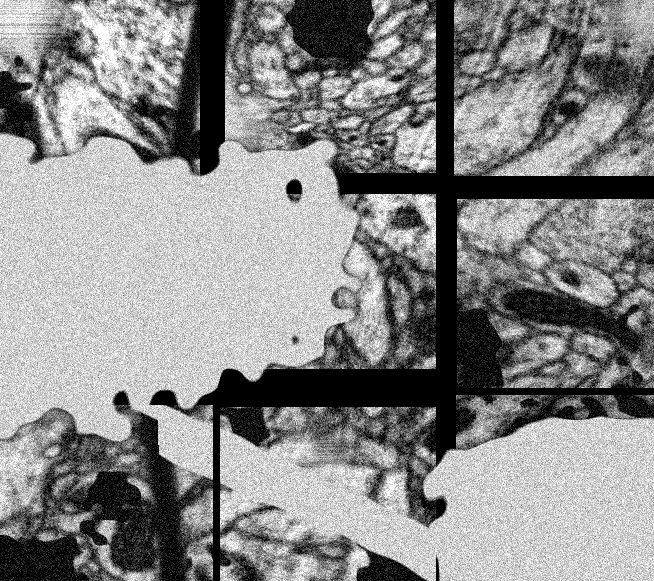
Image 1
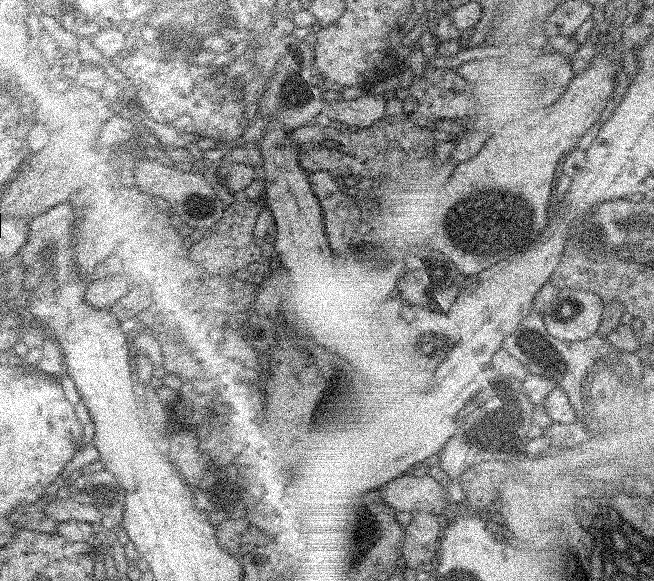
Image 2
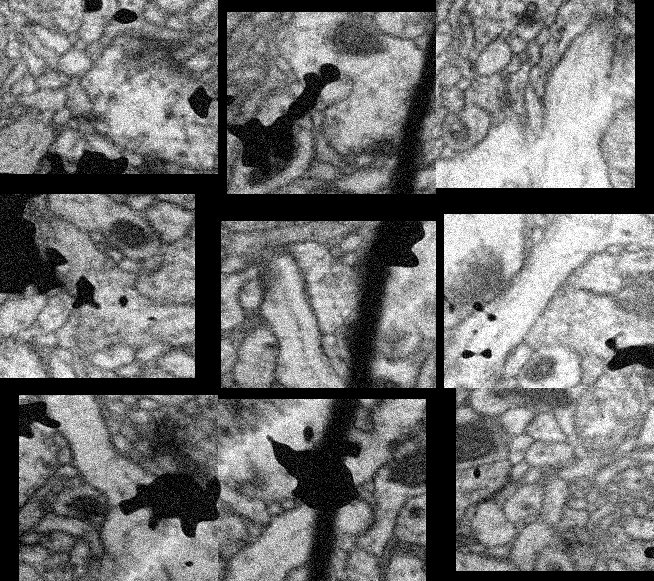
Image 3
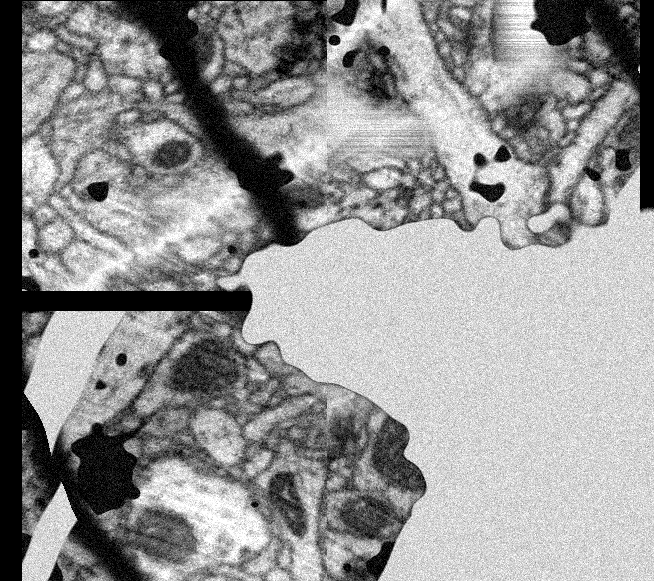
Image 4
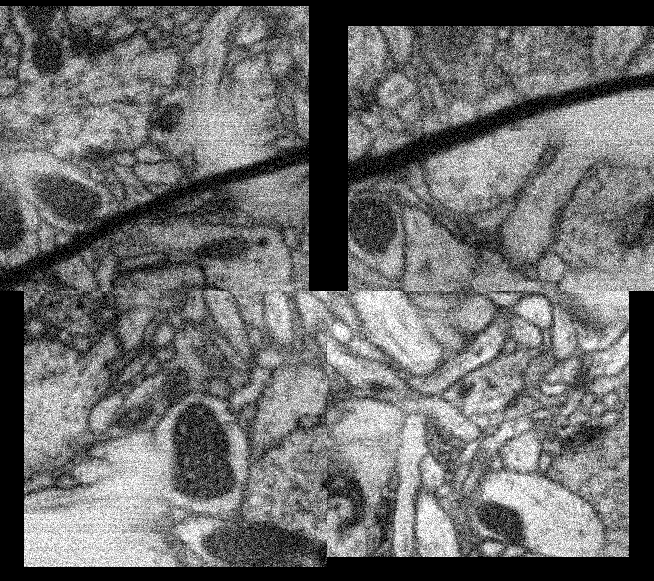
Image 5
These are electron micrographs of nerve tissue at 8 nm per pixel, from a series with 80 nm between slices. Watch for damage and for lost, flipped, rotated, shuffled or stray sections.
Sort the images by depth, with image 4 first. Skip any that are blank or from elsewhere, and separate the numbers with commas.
4, 2, 3, 1, 5

